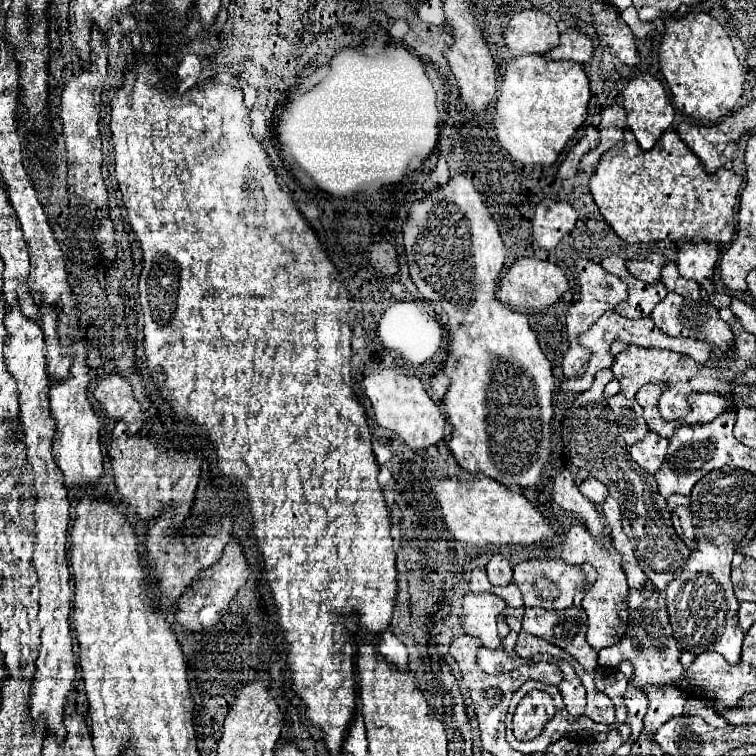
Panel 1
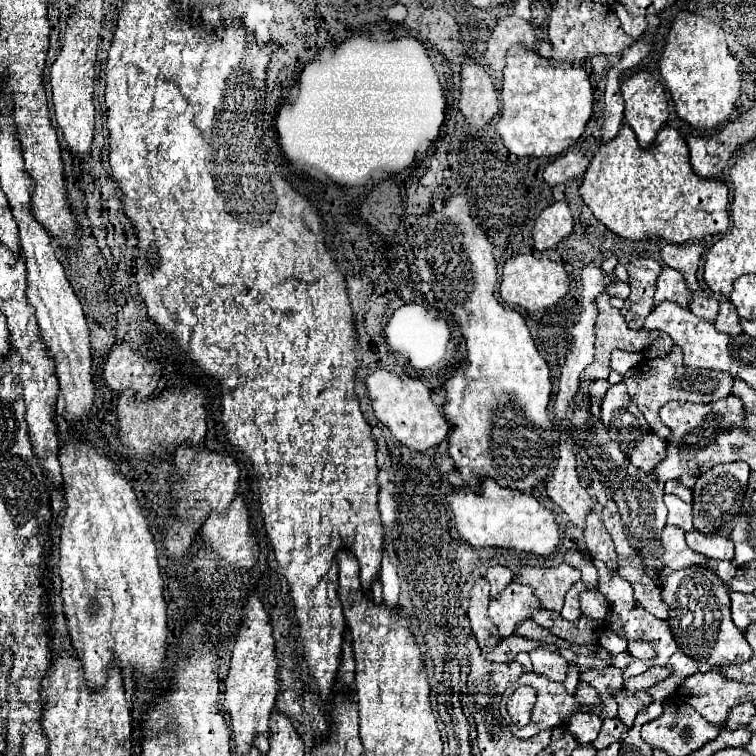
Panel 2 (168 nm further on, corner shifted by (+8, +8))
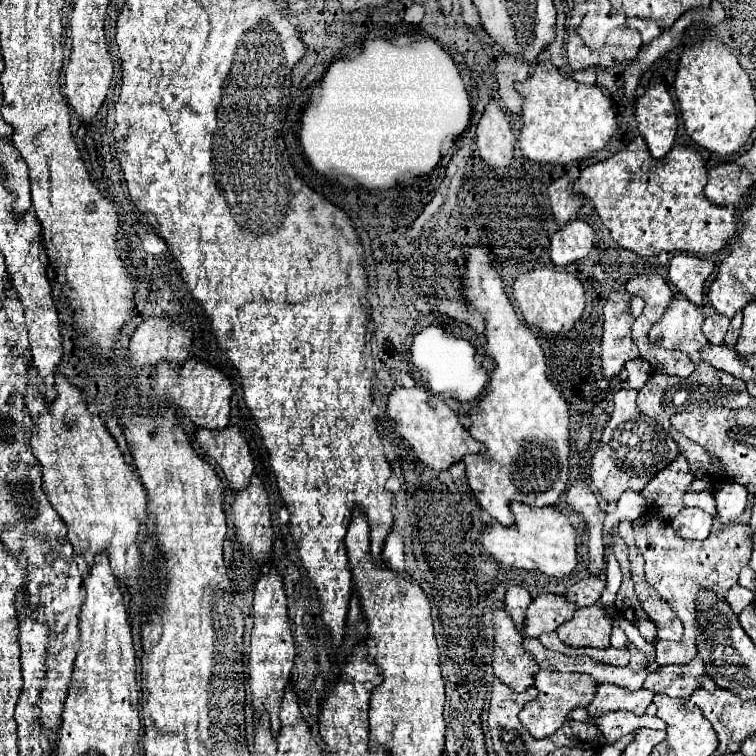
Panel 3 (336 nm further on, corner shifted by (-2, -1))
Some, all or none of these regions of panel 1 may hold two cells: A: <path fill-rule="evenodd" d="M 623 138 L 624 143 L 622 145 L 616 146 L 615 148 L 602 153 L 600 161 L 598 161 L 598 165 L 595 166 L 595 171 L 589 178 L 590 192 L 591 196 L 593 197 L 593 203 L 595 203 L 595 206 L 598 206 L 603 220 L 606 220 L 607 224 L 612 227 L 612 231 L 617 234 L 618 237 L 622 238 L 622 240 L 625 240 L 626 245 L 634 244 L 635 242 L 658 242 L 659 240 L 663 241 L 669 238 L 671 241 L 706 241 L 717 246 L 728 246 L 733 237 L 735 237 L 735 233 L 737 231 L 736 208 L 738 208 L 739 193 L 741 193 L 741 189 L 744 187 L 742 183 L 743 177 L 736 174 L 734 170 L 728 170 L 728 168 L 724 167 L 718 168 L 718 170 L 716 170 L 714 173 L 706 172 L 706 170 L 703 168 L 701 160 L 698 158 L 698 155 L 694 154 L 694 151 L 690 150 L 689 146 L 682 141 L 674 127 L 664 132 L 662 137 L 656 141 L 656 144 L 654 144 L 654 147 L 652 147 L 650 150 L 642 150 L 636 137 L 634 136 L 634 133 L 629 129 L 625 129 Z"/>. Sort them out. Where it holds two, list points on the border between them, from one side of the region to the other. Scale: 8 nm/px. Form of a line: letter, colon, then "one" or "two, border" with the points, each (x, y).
A: one

